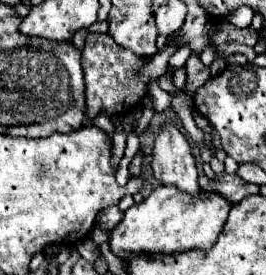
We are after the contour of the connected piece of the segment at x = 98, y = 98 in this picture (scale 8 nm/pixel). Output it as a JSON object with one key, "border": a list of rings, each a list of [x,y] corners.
{"border":[[[89,33],[81,59],[83,73],[85,73],[85,87],[87,87],[87,117],[91,119],[99,113],[127,115],[147,95],[149,79],[165,75],[169,57],[177,51],[177,47],[179,47],[179,39],[171,39],[167,47],[159,51],[155,57],[143,59],[119,47],[107,33]]]}

